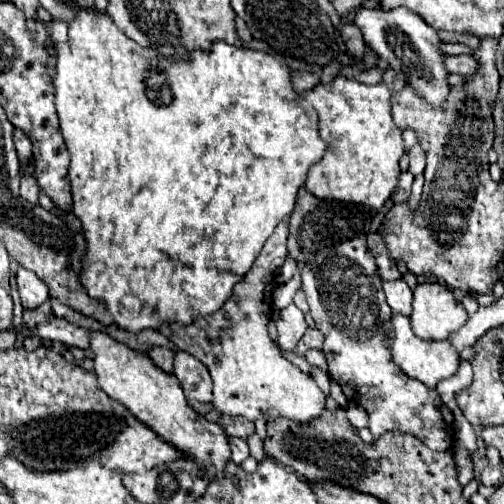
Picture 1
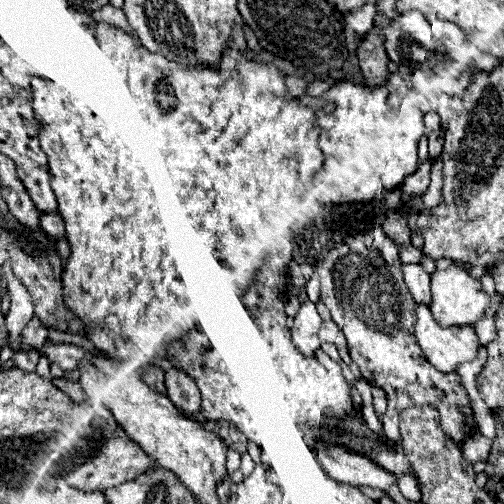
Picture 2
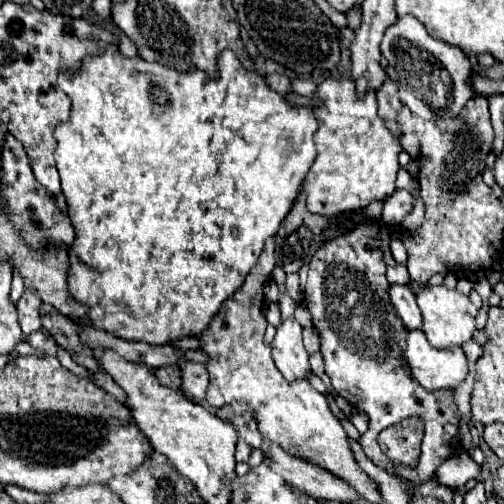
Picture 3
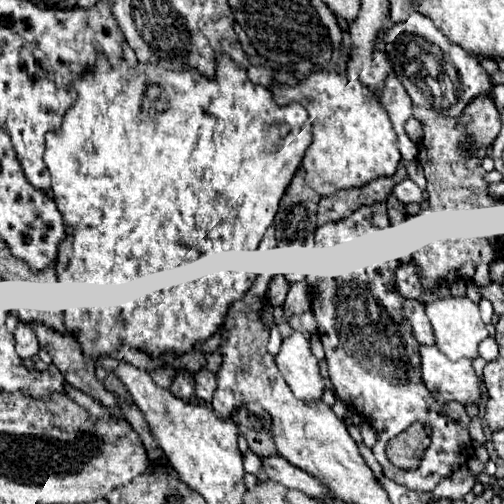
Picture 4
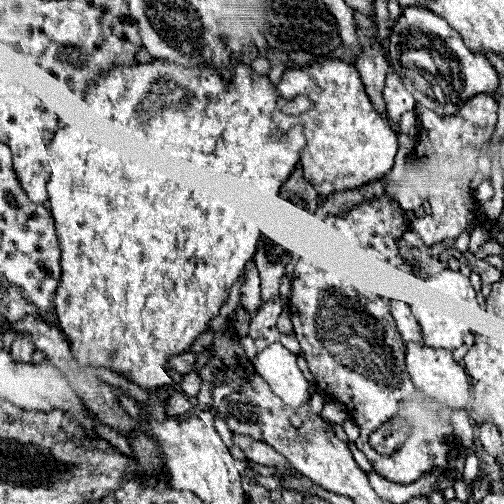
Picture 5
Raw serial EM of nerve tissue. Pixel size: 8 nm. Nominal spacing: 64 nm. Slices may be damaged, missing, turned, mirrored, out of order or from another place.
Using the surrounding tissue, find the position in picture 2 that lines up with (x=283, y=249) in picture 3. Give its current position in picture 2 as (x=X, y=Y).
(x=295, y=245)

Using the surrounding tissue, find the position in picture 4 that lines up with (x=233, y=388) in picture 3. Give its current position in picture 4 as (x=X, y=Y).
(x=240, y=394)

